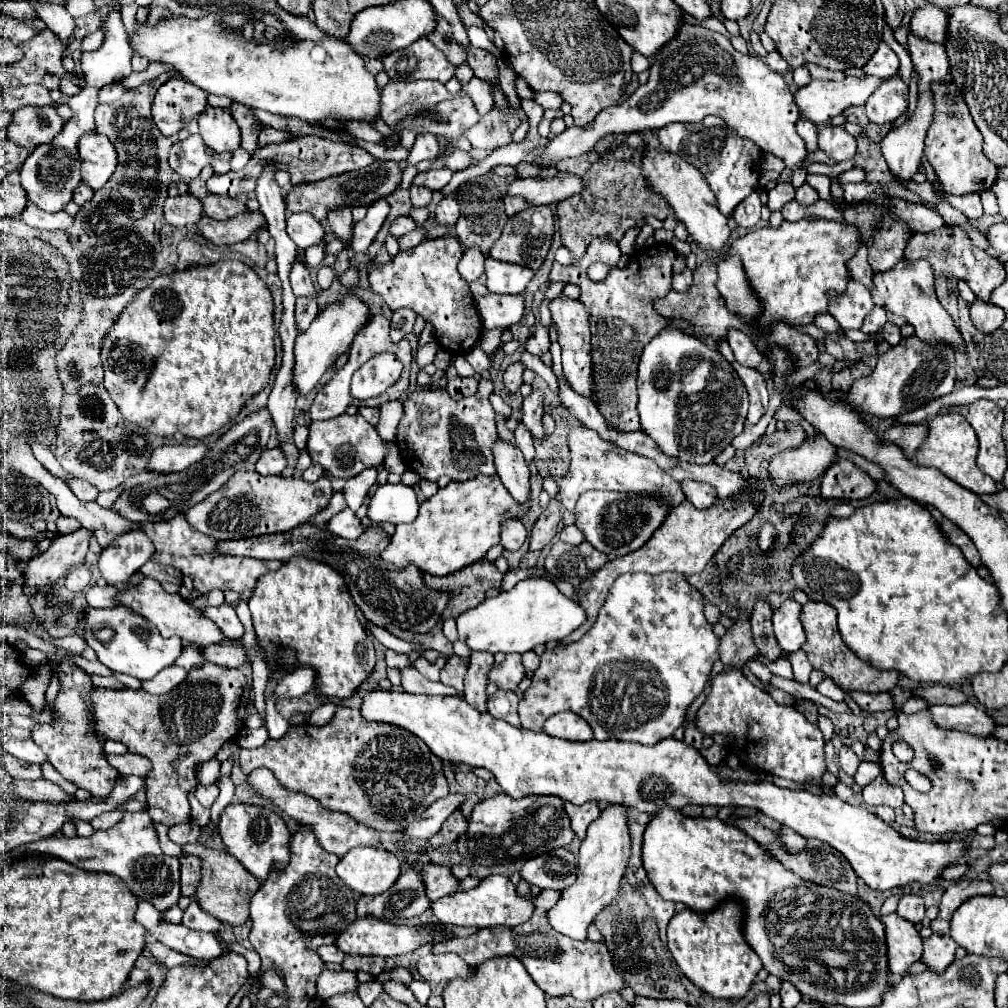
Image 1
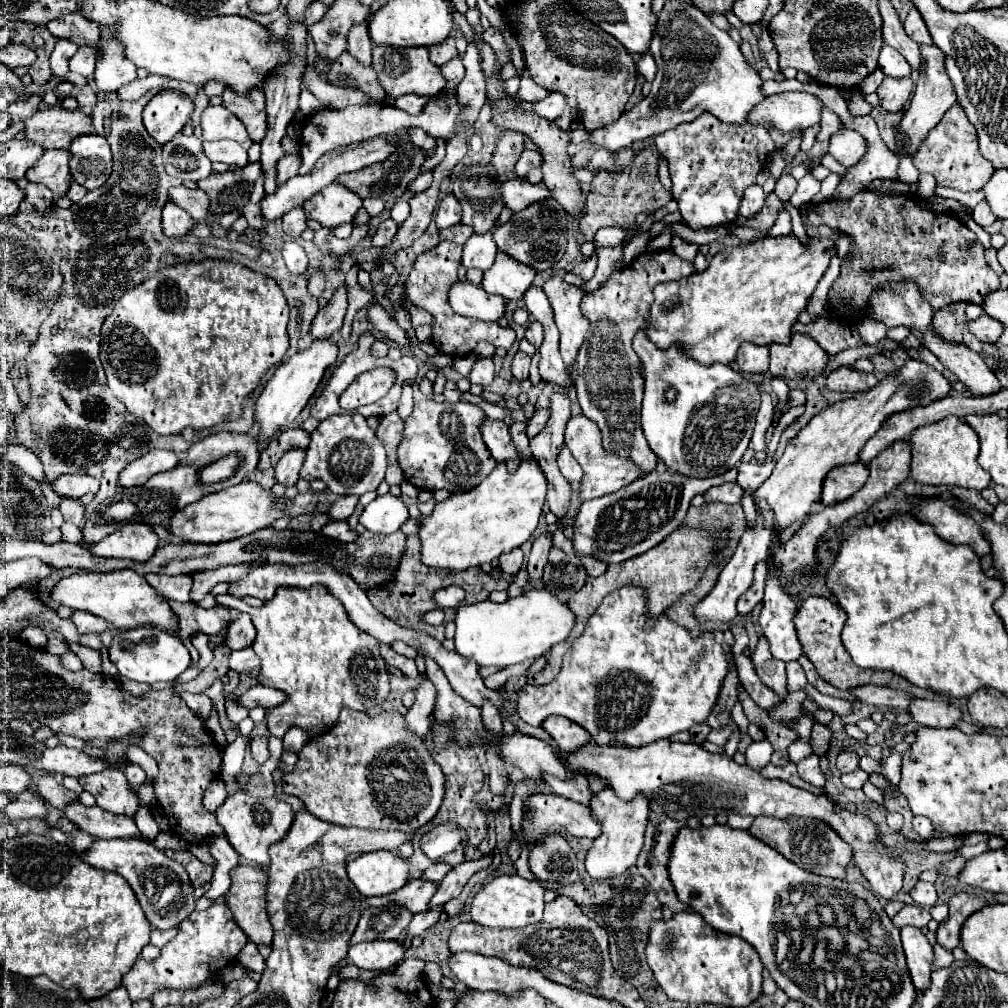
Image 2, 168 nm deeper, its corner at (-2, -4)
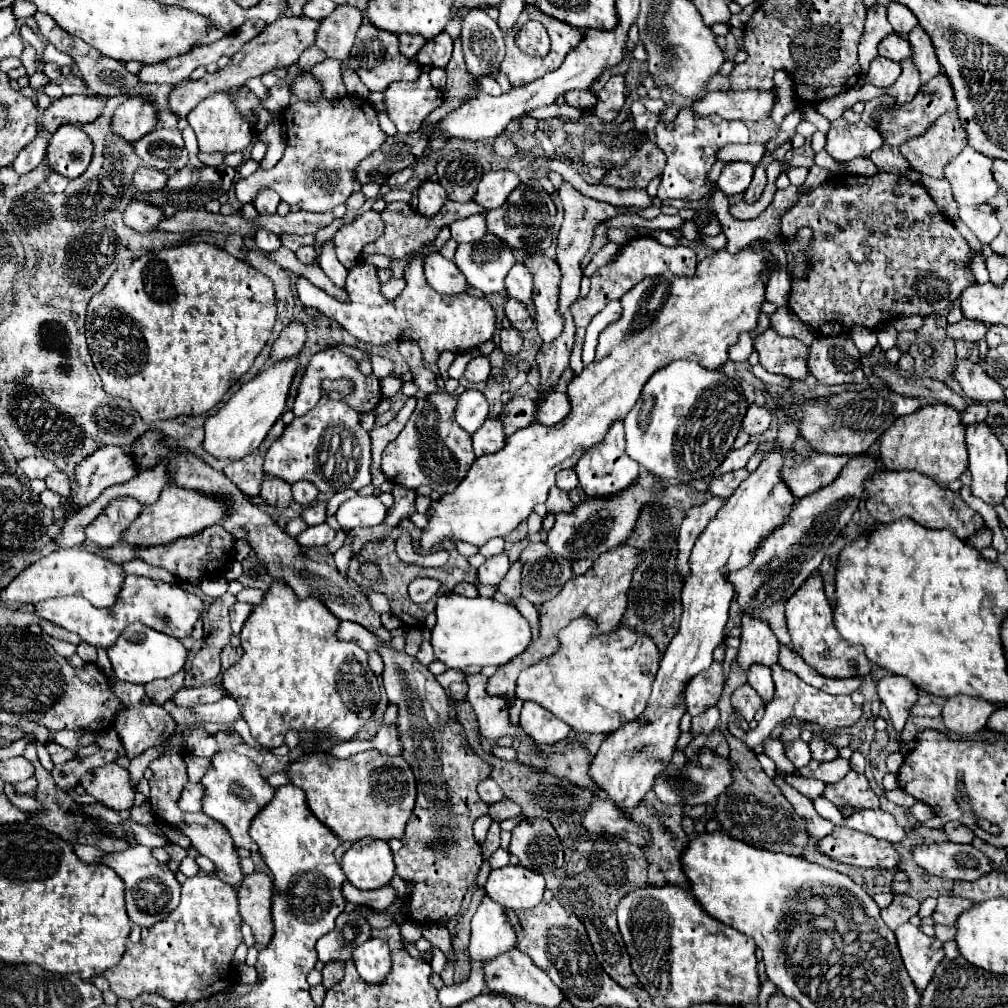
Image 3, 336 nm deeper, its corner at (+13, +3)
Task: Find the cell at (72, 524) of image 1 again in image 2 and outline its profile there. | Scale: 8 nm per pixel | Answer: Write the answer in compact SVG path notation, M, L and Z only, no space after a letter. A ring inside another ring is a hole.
M63 498L61 504L59 504L59 510L61 510L61 514L63 514L63 518L67 522L73 522L73 524L81 524L83 522L85 506L77 498Z

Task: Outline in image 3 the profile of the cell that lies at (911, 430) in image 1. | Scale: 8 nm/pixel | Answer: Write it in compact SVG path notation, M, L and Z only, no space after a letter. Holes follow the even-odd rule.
M852 457L832 485L818 489L816 493L800 499L794 505L788 523L776 529L776 533L772 533L772 537L768 537L768 541L760 545L754 561L748 567L730 573L730 581L736 589L736 601L740 603L742 613L768 621L774 635L780 643L784 643L784 647L792 647L784 619L786 601L818 569L830 543L836 539L836 535L852 519L852 513L858 509L858 503L866 489L866 481L872 479L876 471L878 463L874 457Z

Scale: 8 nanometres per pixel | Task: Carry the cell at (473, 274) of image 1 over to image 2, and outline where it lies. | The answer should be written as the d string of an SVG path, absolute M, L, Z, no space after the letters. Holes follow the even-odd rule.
M485 232L483 236L473 234L463 246L463 264L465 268L487 270L495 262L495 254L497 254L497 248L491 232Z

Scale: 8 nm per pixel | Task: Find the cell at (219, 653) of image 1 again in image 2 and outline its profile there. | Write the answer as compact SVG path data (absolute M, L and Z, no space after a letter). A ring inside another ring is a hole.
M241 614L237 620L233 620L229 624L229 632L225 634L227 646L231 650L241 650L241 648L249 648L255 640L255 626L251 622L249 614Z

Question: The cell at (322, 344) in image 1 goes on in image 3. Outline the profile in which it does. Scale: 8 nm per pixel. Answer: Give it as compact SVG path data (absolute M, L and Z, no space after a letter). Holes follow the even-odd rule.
M290 357L284 361L272 363L268 369L260 371L254 379L244 383L230 397L230 401L218 411L218 415L212 415L206 419L204 423L206 439L202 443L204 451L224 461L236 461L240 457L246 457L248 453L254 453L258 445L264 441L270 427L284 413L288 389L296 375L296 367L298 367L298 357Z

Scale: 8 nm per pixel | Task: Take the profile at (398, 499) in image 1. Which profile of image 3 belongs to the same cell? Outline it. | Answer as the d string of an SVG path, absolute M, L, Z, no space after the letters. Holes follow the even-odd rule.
M356 495L354 499L348 499L340 505L340 509L336 511L336 519L344 529L376 527L384 521L386 511L388 509L376 495L370 495L370 497Z

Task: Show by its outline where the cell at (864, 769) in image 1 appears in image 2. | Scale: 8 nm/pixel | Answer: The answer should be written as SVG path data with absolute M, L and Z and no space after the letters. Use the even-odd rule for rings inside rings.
M857 768L855 772L849 772L849 774L843 774L841 776L841 782L845 788L861 788L865 782L867 782L869 774L863 772L861 768Z

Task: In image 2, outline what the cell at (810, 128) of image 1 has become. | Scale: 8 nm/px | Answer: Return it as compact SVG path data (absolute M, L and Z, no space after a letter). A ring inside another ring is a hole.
M813 158L813 162L809 164L809 174L807 174L803 180L799 180L797 190L795 190L795 194L791 196L791 204L793 204L795 208L801 208L803 204L811 202L811 198L820 191L821 182L817 182L817 180L811 176L811 170L813 170L815 166L819 166L819 164L821 164L821 158Z

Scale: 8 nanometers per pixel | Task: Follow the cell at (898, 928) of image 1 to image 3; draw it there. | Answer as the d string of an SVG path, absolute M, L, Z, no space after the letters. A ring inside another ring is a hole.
M912 923L900 925L894 931L894 935L898 941L898 949L900 949L904 967L908 971L908 975L912 977L912 983L916 985L918 991L924 989L928 985L928 981L932 979L936 965L944 957L942 943L936 937L924 935Z

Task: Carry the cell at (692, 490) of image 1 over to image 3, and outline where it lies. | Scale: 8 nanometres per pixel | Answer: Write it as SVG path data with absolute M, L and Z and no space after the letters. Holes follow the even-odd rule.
M738 469L738 471L730 471L730 473L724 473L724 475L718 475L718 477L712 477L710 483L708 483L708 491L720 499L728 499L734 489L748 477L748 471L746 469Z

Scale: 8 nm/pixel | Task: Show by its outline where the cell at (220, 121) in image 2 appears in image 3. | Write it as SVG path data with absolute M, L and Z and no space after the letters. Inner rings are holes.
M214 93L200 101L192 113L188 113L188 123L194 129L198 141L200 141L200 151L212 153L212 151L222 151L222 153L234 153L242 151L250 145L252 141L252 129L248 129L248 121L242 121L242 117L232 109L232 103L228 101L228 93Z

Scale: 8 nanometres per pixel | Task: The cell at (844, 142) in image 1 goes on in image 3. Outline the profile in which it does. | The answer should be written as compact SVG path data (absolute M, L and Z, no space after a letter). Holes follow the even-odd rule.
M844 119L832 121L832 127L826 135L826 151L836 161L852 161L856 157L868 157L874 149L882 145L880 133L860 123L846 123Z

